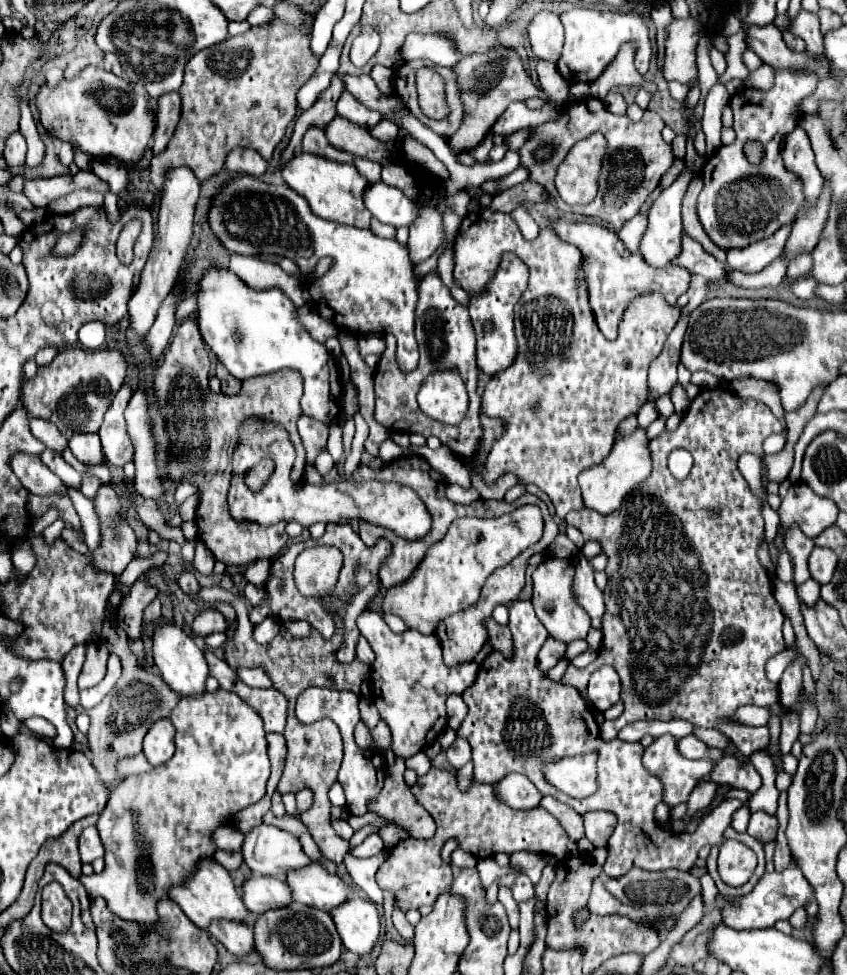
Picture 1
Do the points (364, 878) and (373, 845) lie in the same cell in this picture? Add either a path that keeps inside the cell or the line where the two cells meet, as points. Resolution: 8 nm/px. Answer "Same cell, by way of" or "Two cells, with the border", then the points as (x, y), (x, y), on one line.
Two cells, with the border (347, 855), (353, 856), (354, 858), (371, 858), (372, 856), (376, 856), (376, 854), (380, 854), (380, 852), (383, 852), (385, 849)

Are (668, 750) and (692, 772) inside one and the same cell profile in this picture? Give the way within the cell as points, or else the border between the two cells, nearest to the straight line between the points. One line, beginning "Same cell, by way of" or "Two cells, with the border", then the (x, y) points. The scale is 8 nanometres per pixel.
Same cell, by way of (679, 764)

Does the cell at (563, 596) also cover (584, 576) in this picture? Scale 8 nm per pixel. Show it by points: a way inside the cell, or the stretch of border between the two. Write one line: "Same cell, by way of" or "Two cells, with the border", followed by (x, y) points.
Two cells, with the border (575, 561), (574, 596), (577, 598), (578, 604), (590, 615), (591, 627)

